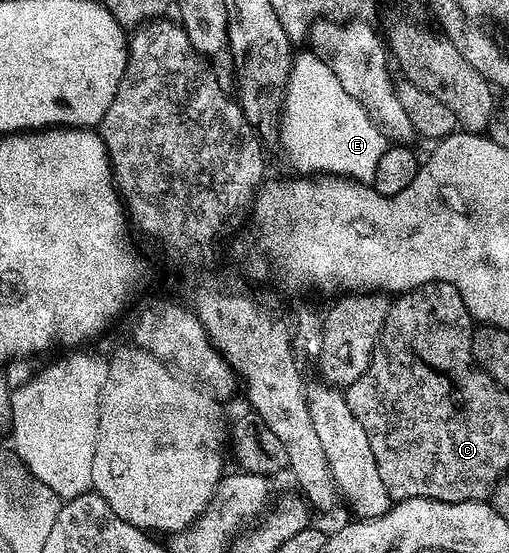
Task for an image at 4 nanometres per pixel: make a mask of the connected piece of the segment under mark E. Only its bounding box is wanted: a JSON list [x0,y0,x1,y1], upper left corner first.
[277,54,388,184]

